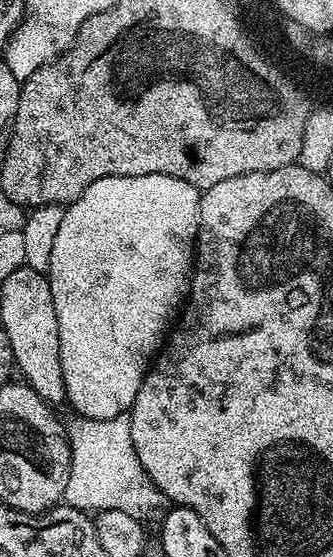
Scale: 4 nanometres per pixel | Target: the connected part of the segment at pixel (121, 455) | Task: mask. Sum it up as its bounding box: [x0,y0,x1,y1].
[64,415,166,522]

